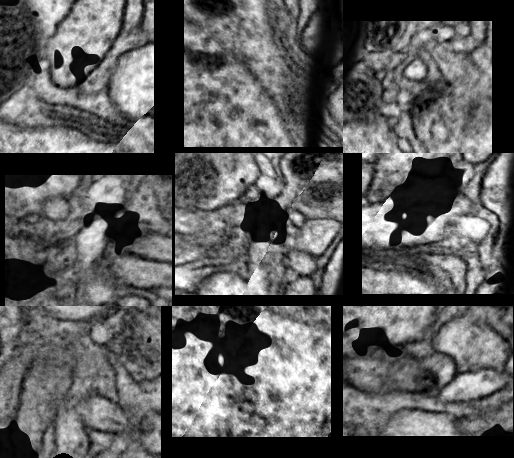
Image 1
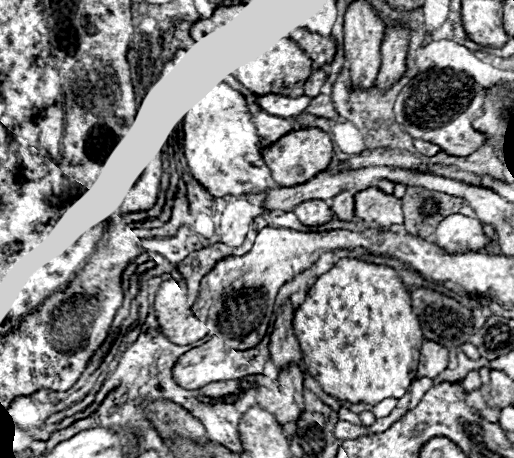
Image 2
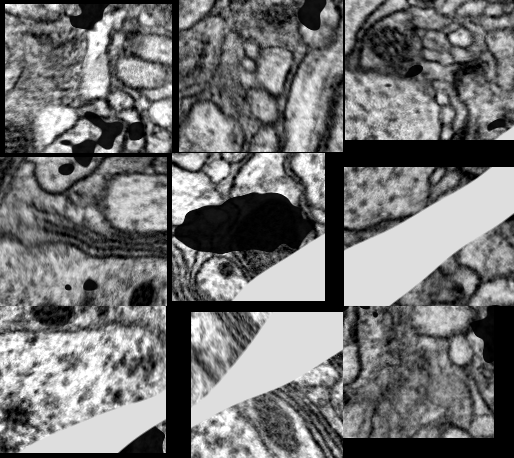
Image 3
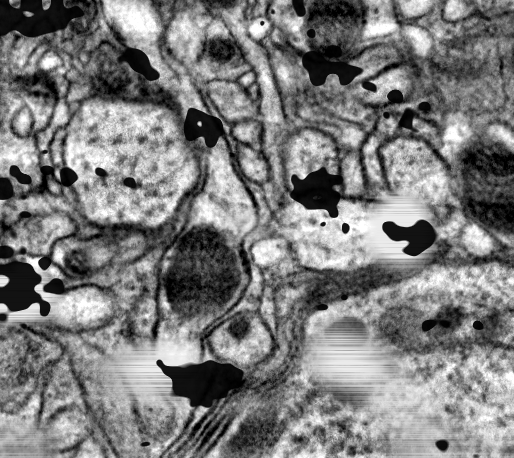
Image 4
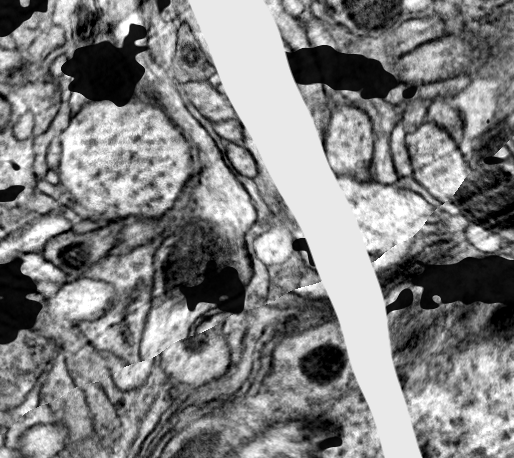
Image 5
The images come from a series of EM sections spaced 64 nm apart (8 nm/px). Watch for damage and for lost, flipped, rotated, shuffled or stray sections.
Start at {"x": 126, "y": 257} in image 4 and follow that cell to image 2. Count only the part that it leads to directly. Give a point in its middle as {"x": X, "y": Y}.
{"x": 284, "y": 349}

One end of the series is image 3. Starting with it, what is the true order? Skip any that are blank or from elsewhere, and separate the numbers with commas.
3, 1, 4, 5, 2

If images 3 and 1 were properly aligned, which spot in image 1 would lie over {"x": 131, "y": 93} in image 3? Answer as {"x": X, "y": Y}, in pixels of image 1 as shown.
{"x": 145, "y": 294}

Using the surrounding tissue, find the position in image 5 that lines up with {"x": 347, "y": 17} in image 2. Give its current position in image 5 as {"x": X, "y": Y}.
{"x": 472, "y": 68}

